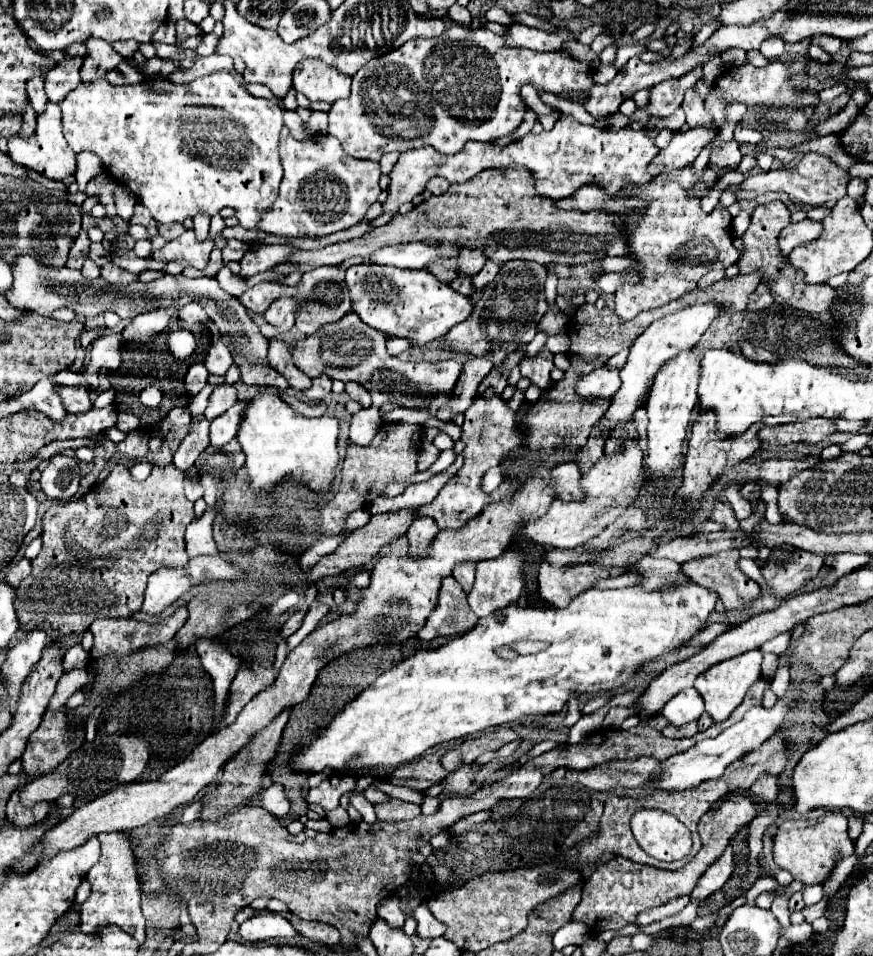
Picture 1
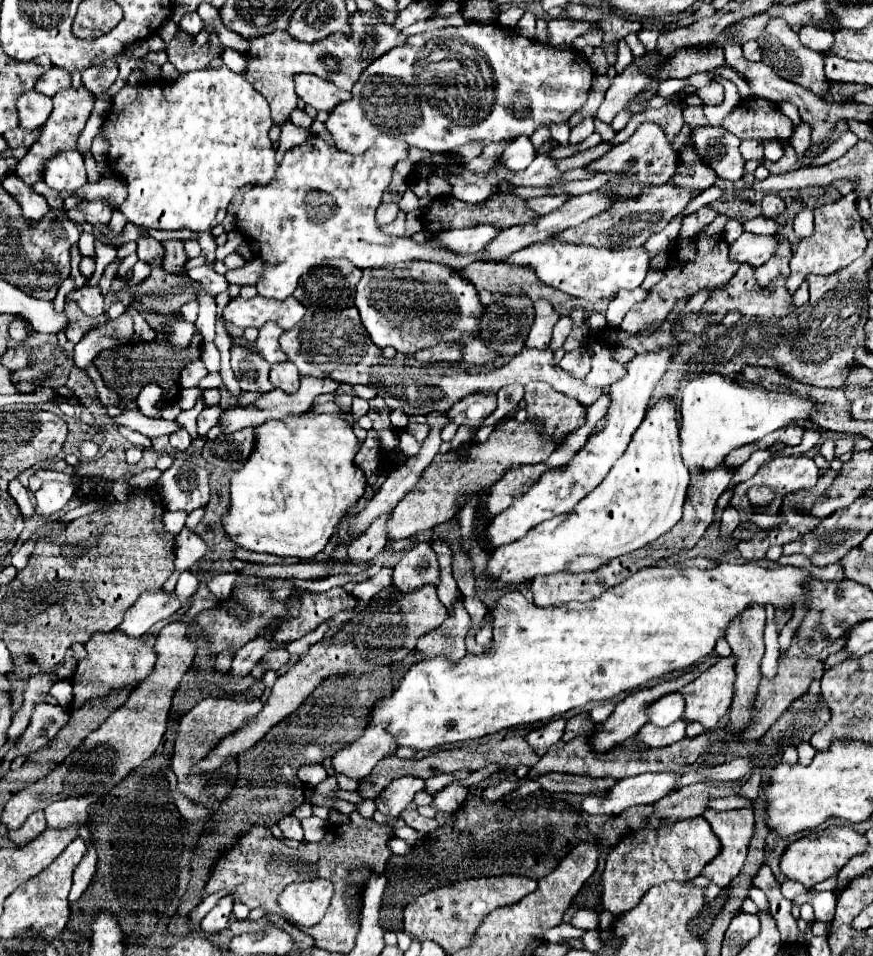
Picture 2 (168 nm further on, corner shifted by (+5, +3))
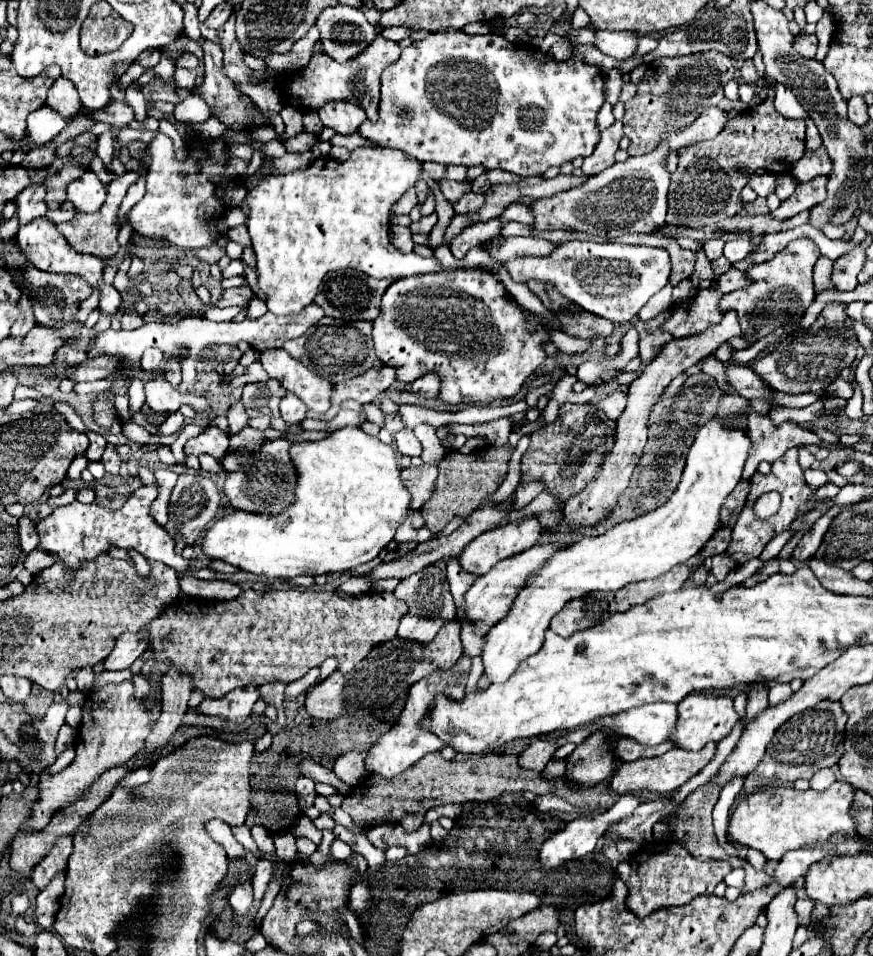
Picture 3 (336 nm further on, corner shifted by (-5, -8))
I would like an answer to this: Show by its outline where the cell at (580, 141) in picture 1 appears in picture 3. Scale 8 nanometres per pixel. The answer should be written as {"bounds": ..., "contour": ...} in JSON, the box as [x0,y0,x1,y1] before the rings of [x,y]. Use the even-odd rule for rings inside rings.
{"bounds":[597,102,615,130],"contour":[[[605,102],[605,104],[601,106],[601,110],[599,110],[597,115],[597,126],[599,130],[605,130],[607,126],[613,124],[615,118],[613,118],[613,112],[611,112],[611,110],[613,110],[613,106],[611,106],[609,102]]]}

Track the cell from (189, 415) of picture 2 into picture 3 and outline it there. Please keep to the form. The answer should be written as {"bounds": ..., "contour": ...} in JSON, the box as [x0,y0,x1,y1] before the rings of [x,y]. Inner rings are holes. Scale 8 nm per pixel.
{"bounds":[199,454,221,473],"contour":[[[201,454],[199,456],[200,468],[211,473],[218,473],[221,470],[221,463],[219,460],[211,457],[208,454]]]}

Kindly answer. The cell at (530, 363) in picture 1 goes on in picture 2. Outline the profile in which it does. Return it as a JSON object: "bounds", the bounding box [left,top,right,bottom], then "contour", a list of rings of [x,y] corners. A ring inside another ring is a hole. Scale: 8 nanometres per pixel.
{"bounds":[525,385,585,445],"contour":[[[527,385],[525,387],[527,419],[539,425],[539,433],[563,445],[567,435],[585,425],[585,407],[549,385]]]}

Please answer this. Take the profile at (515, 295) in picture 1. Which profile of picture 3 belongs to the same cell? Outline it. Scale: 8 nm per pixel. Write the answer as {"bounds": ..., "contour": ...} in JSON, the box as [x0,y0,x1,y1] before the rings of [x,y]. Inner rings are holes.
{"bounds":[409,374,439,396],"contour":[[[427,374],[423,378],[417,378],[415,382],[409,384],[411,392],[421,392],[425,396],[437,396],[439,394],[439,376],[437,374]]]}

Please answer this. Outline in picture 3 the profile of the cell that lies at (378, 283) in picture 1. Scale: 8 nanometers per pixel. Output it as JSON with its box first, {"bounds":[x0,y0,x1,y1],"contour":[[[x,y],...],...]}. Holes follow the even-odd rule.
{"bounds":[373,270,549,404],"contour":[[[453,270],[453,272],[439,272],[439,274],[425,274],[425,276],[411,276],[411,278],[401,278],[397,282],[393,282],[389,286],[389,290],[383,294],[381,300],[381,308],[379,308],[379,316],[373,320],[373,342],[375,342],[375,352],[379,356],[379,360],[387,366],[397,366],[397,378],[403,382],[413,382],[419,376],[427,374],[427,372],[439,372],[443,384],[441,384],[441,400],[443,402],[465,402],[465,404],[473,404],[473,402],[491,402],[493,398],[509,398],[515,396],[521,388],[521,384],[543,364],[545,360],[545,352],[541,350],[541,342],[549,340],[549,334],[545,332],[543,326],[529,322],[521,316],[521,312],[509,302],[507,290],[505,286],[489,274],[477,272],[477,270]]]}

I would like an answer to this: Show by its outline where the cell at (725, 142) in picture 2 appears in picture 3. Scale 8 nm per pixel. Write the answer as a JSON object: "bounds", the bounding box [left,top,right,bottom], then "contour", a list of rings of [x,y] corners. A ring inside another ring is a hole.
{"bounds":[747,174,777,198],"contour":[[[749,174],[749,176],[747,176],[747,186],[753,188],[757,196],[763,196],[763,198],[765,198],[769,192],[775,190],[777,180],[775,180],[773,174],[767,174],[767,176],[761,176],[761,174]]]}

